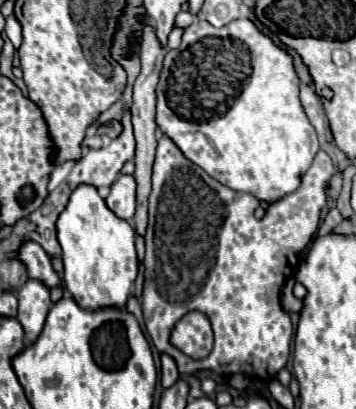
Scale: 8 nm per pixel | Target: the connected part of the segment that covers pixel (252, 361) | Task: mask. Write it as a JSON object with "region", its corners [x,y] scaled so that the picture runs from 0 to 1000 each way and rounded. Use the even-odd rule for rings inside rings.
{"region":[[[466,330],[444,335],[433,423],[427,423],[427,472],[421,472],[421,545],[410,565],[410,628],[404,628],[404,721],[399,760],[410,809],[449,863],[489,873],[506,912],[596,907],[612,917],[680,912],[719,927],[770,927],[775,912],[809,888],[815,834],[820,834],[820,785],[815,770],[787,746],[787,716],[809,677],[837,658],[837,633],[854,604],[876,589],[882,565],[899,550],[899,521],[916,506],[916,457],[927,433],[944,423],[921,374],[893,369],[882,399],[854,423],[843,457],[764,496],[742,535],[719,535],[713,516],[725,487],[697,472],[652,467],[635,452],[596,438],[556,403],[528,394],[511,369]],[[522,760],[567,760],[596,785],[601,853],[573,878],[539,878],[478,844],[478,809],[489,790],[522,770]]]}

